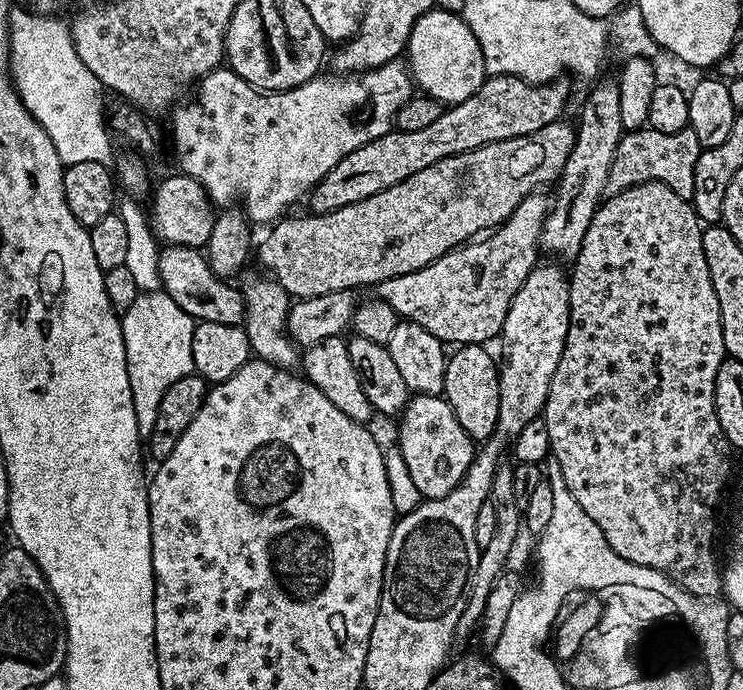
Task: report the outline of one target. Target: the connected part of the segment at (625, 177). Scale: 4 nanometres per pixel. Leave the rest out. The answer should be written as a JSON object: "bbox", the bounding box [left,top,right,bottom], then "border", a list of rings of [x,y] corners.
{"bbox":[605,126,701,201],"border":[[[643,126],[635,131],[625,131],[618,142],[610,172],[606,178],[605,193],[615,194],[630,190],[639,184],[658,181],[670,186],[678,198],[691,201],[694,194],[694,166],[701,154],[700,143],[690,127],[678,130],[678,134],[662,134],[658,130]]]}

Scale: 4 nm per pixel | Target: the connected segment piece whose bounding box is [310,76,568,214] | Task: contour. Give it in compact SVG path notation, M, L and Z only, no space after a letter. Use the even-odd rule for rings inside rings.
M488 76L483 86L466 102L458 102L445 107L430 126L423 130L406 130L405 132L391 131L382 138L370 142L366 146L358 146L338 166L334 166L320 181L310 193L312 200L311 211L316 214L327 214L336 212L342 206L350 206L354 202L362 202L406 178L410 174L418 174L418 170L426 170L426 166L434 166L434 162L442 162L442 158L453 156L454 154L466 154L478 146L486 146L490 142L502 142L510 138L519 136L529 136L542 126L550 126L554 121L561 119L565 114L564 107L568 104L568 84L564 78L551 80L548 84L528 84L525 80L519 80L513 76Z

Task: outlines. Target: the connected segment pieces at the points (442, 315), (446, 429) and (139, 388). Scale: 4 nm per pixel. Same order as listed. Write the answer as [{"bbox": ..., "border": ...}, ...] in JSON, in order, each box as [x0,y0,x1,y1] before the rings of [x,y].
[{"bbox":[375,194,549,345],"border":[[[544,194],[526,197],[508,220],[483,238],[451,248],[433,264],[375,285],[375,299],[390,305],[397,317],[430,330],[445,345],[487,345],[488,340],[495,341],[506,322],[514,294],[518,294],[522,282],[526,282],[538,263],[540,231],[549,207],[549,197]]]},{"bbox":[398,395,474,500],"border":[[[413,395],[398,417],[400,441],[398,447],[410,470],[411,481],[418,488],[424,500],[437,500],[462,482],[474,455],[474,441],[458,426],[454,410],[450,410],[443,395]]]},{"bbox":[120,290,197,438],"border":[[[155,290],[156,292],[141,291],[138,298],[134,298],[134,306],[122,313],[120,325],[122,326],[122,338],[126,346],[126,366],[130,374],[130,394],[134,414],[138,418],[141,437],[147,438],[154,430],[154,421],[158,418],[158,402],[162,402],[162,394],[178,382],[178,378],[193,375],[192,366],[192,343],[194,342],[194,330],[197,321],[192,319],[174,298],[170,298],[167,292]]]}]

